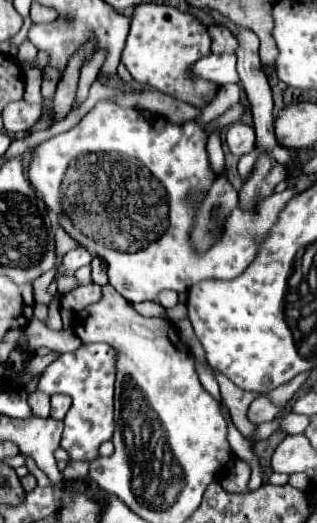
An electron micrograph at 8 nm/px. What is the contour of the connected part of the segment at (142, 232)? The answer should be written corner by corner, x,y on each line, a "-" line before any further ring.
112,100
98,102
78,126
38,144
28,166
28,180
44,200
46,208
56,212
58,224
64,228
64,232
92,254
106,260
110,284
130,302
156,300
156,296
166,288
188,292
188,288
192,288
198,280
230,280
242,274
246,266
256,258
258,240
272,228
274,220
284,208
282,204
286,204
286,200
296,194
292,188
286,188
282,194
262,198
262,202
250,210
236,206
224,222
222,240
208,252
196,254
190,246
190,228
200,202
190,208
184,204
184,196
188,196
192,190
202,190
202,194
206,194
214,182
206,154
204,126
194,120
178,126
156,112
122,108

